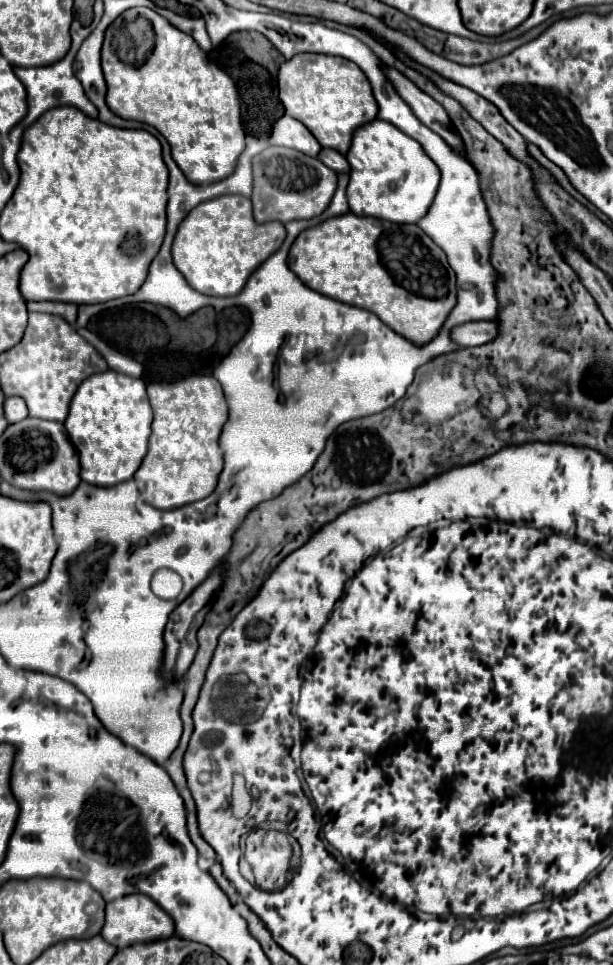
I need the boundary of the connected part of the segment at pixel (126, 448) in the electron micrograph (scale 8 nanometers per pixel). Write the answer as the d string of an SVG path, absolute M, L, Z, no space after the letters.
M104 371L88 377L70 403L64 427L80 455L82 481L98 487L112 487L132 479L146 451L152 425L152 407L146 401L146 383L124 373Z

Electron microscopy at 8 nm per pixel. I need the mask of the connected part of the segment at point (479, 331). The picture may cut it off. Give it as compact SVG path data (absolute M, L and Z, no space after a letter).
M474 321L454 327L452 339L460 347L478 347L478 345L486 345L488 341L494 341L496 333L498 333L496 321Z

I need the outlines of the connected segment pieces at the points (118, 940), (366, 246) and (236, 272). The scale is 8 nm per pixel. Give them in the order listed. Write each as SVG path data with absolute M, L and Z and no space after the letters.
M126 895L120 897L118 901L112 901L106 905L106 923L102 929L102 937L118 947L130 947L134 943L150 943L150 941L158 941L158 939L168 939L174 935L174 921L168 913L164 913L164 909L160 909L150 897L146 895Z
M352 213L332 217L296 237L288 265L310 289L372 311L394 333L414 345L432 341L456 305L456 275L444 251L418 225L400 225Z
M222 195L194 207L182 221L172 257L176 269L186 277L192 289L204 295L232 297L242 291L252 271L256 271L286 239L282 223L256 223L252 217L252 203L242 195Z

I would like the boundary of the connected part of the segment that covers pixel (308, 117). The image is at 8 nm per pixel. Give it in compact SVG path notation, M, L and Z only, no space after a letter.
M312 53L292 57L280 67L278 91L286 115L302 121L324 149L336 149L342 155L348 153L354 131L374 121L378 115L368 79L352 61L342 57Z

